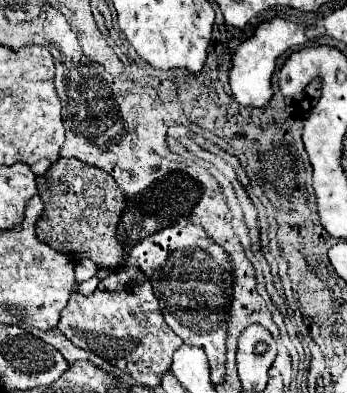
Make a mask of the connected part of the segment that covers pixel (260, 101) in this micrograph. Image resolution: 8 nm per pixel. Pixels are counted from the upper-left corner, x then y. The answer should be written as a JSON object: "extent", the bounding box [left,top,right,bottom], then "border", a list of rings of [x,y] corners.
{"extent":[229,16,303,108],"border":[[[275,16],[273,20],[259,24],[255,34],[239,44],[239,48],[235,50],[235,56],[233,56],[233,68],[229,74],[229,82],[231,82],[233,96],[241,106],[265,108],[269,104],[269,100],[273,98],[271,76],[275,72],[277,58],[283,52],[287,52],[289,48],[301,46],[301,38],[303,38],[303,24],[293,24],[289,20]]]}

